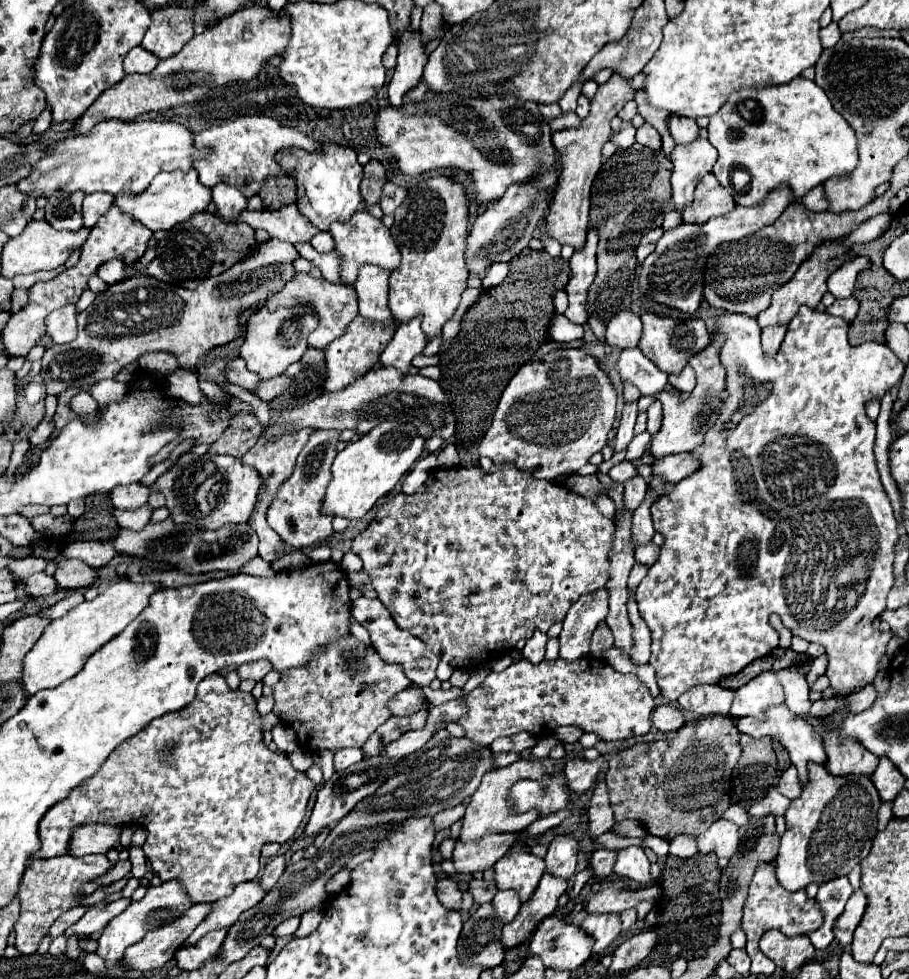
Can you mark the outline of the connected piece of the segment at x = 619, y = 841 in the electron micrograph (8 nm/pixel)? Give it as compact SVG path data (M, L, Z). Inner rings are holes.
M609 830L601 836L592 839L593 848L597 845L601 845L608 850L619 850L627 848L631 845L642 846L643 840L641 838L627 838L615 834L612 830Z

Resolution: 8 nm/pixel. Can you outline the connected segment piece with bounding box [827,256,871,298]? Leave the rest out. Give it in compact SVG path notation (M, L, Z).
M859 256L855 262L851 264L845 264L843 268L839 268L835 274L829 276L827 280L827 286L829 286L829 292L835 296L835 298L847 298L853 294L853 286L855 286L855 278L857 274L863 270L863 268L869 268L871 262L863 256Z

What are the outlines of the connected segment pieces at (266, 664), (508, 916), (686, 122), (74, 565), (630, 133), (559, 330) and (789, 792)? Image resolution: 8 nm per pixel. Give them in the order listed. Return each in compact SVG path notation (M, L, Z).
M261 658L261 660L255 660L255 662L247 662L247 664L237 668L241 678L249 678L249 680L255 680L255 682L263 680L263 676L267 672L271 672L271 670L273 670L273 664L267 658Z
M499 890L493 898L493 906L503 922L511 922L521 908L521 900L515 890Z
M669 114L667 126L669 126L669 132L671 132L675 144L691 144L699 138L699 126L693 118Z
M63 560L57 564L53 578L61 590L79 590L89 588L95 582L97 570L89 568L81 560Z
M625 126L623 130L615 132L611 138L619 148L631 148L635 142L635 128L633 126Z
M557 314L555 320L551 322L551 336L549 338L555 342L571 342L571 340L579 340L583 336L585 336L585 326L571 324L561 314Z
M793 766L783 772L777 790L779 790L783 796L787 796L789 800L793 800L793 798L797 798L797 796L801 794L801 784L799 784L799 778L797 778L797 772L795 772Z

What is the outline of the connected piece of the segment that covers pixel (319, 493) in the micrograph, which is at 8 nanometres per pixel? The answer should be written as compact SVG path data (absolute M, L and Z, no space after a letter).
M315 430L315 434L309 438L307 446L301 450L293 474L281 484L279 492L275 494L273 502L267 510L267 522L269 526L293 548L305 548L313 546L321 540L327 540L333 536L333 516L321 514L321 504L325 490L331 482L331 464L335 460L335 444L339 440L341 432L335 430Z

